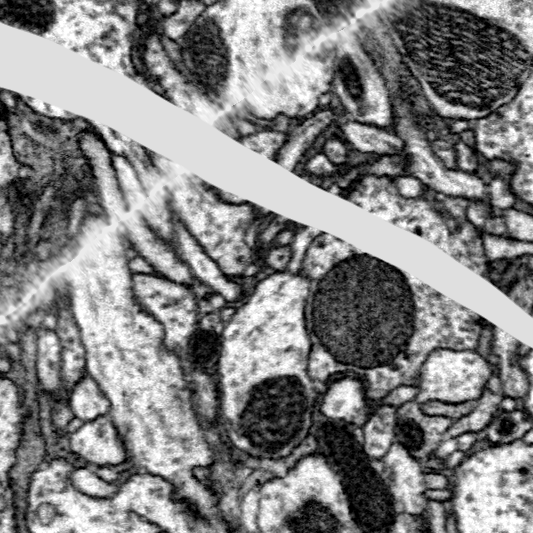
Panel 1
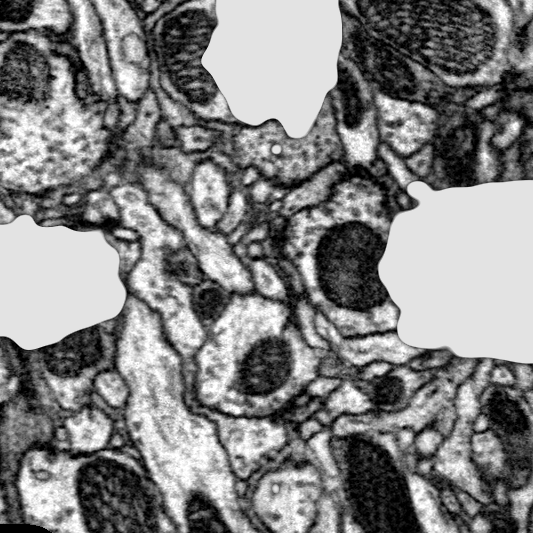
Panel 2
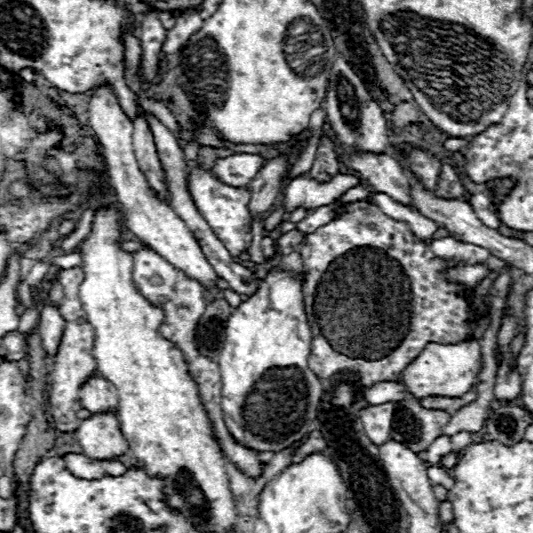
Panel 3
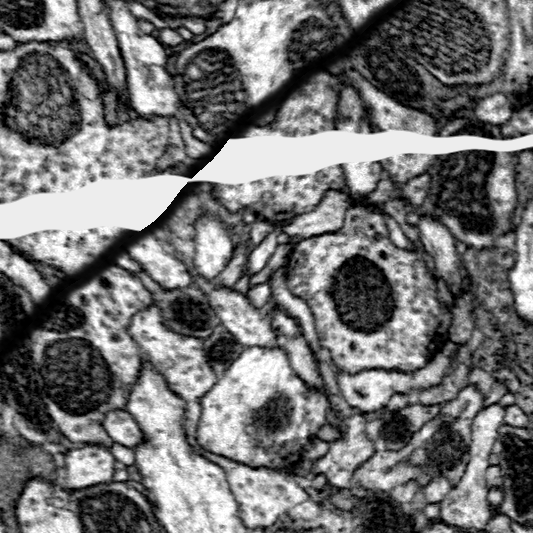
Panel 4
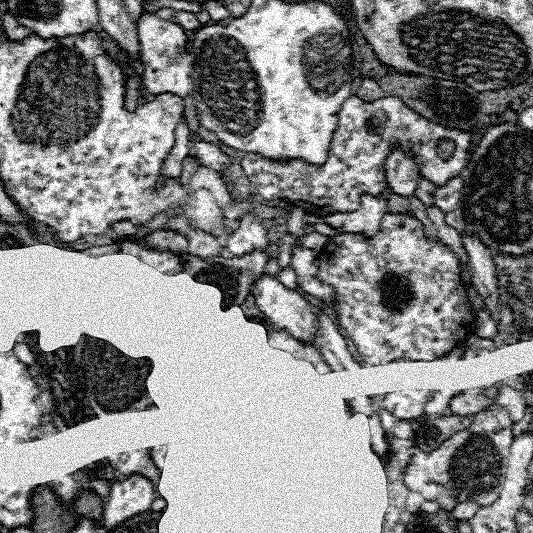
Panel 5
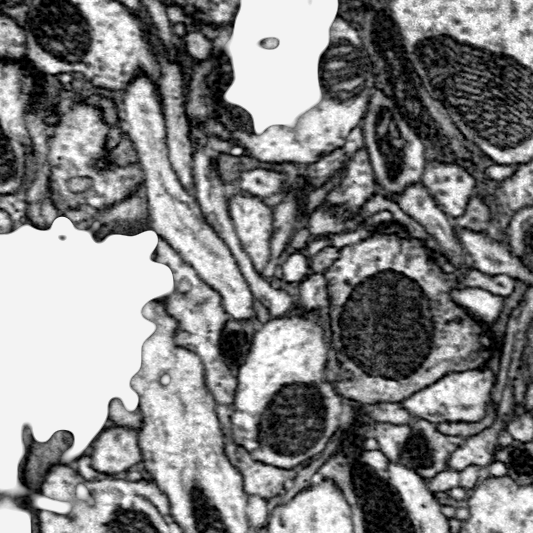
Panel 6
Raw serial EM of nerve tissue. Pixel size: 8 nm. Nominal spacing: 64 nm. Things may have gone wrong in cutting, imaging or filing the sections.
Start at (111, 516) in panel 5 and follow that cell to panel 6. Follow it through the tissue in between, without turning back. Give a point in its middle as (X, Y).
(117, 449)

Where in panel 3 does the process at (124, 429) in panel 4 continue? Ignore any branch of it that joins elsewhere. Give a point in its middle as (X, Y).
(96, 395)

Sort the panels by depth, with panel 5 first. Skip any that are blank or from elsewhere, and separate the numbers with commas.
5, 4, 2, 6, 3, 1

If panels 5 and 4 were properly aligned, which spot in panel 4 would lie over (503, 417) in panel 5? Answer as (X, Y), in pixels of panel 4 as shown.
(471, 401)

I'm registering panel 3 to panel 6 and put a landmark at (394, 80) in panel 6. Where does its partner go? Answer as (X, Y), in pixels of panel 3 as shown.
(356, 58)

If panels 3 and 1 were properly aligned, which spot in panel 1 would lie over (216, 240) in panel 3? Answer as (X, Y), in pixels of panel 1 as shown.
(211, 257)

